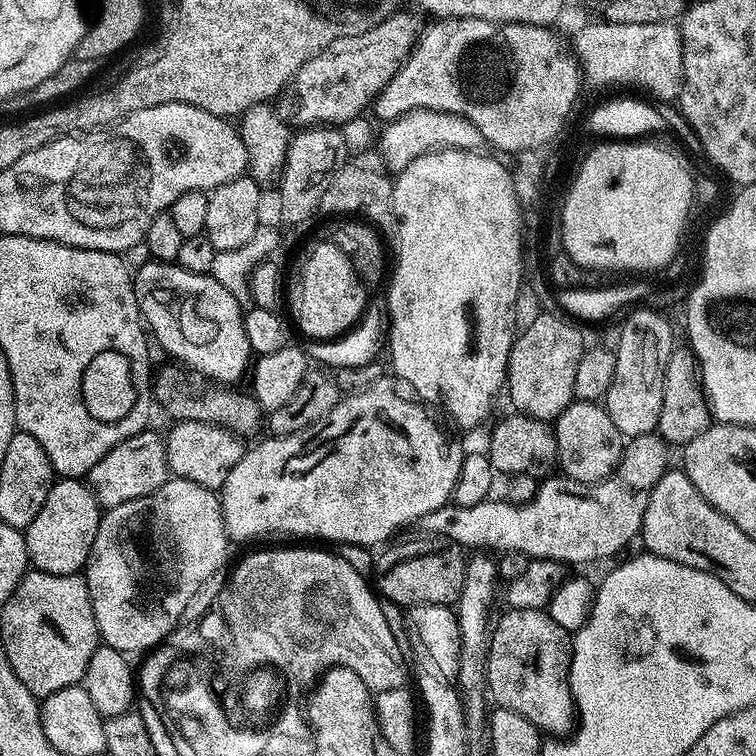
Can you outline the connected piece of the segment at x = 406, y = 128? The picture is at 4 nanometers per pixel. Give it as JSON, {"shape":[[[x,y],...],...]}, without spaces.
{"shape":[[[415,108],[396,120],[387,121],[381,128],[384,129],[381,132],[379,129],[374,148],[380,151],[380,160],[385,164],[383,167],[392,174],[406,170],[406,166],[410,166],[414,158],[422,158],[422,154],[427,152],[439,152],[442,148],[453,148],[463,152],[484,152],[486,148],[482,134],[478,126],[474,126],[474,122],[449,112]]]}

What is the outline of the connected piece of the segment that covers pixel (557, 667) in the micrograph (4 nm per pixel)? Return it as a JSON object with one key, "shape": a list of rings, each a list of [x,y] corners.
{"shape":[[[508,608],[505,613],[497,624],[495,621],[488,641],[488,695],[499,707],[514,710],[514,714],[522,714],[522,718],[529,720],[541,733],[567,737],[578,720],[568,685],[568,671],[572,661],[570,634],[544,610]]]}

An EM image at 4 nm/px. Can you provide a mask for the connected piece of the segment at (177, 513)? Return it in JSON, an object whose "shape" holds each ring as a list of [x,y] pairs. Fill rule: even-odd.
{"shape":[[[169,478],[158,490],[142,498],[107,509],[100,517],[94,546],[82,569],[101,641],[125,654],[144,654],[163,645],[167,641],[164,639],[181,623],[187,603],[202,582],[223,569],[228,547],[228,527],[224,524],[219,495],[206,486],[198,486],[198,482]]]}

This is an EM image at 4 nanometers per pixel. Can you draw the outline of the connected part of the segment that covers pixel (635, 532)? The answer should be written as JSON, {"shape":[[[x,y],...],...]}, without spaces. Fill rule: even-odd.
{"shape":[[[659,435],[633,436],[624,445],[620,465],[602,482],[589,486],[569,480],[563,474],[552,474],[539,481],[535,494],[525,504],[514,504],[507,498],[489,498],[478,502],[478,506],[460,508],[449,502],[424,516],[423,531],[434,536],[443,536],[445,540],[453,540],[465,550],[480,550],[483,549],[480,548],[483,544],[489,544],[496,548],[497,553],[518,550],[525,552],[531,559],[553,560],[565,566],[592,564],[595,560],[604,560],[607,556],[622,551],[632,539],[635,541],[639,537],[642,518],[646,514],[646,502],[650,502],[650,494],[658,478],[662,478],[662,474],[669,471],[668,452],[669,445]]]}

